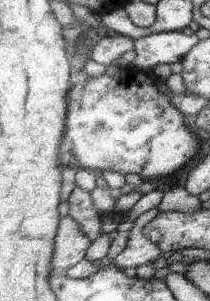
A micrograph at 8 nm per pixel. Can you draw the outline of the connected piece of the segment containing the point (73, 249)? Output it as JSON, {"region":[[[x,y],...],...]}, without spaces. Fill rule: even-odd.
{"region":[[[67,216],[58,221],[53,241],[50,265],[53,269],[68,269],[84,259],[90,240],[78,230],[78,226]]]}

